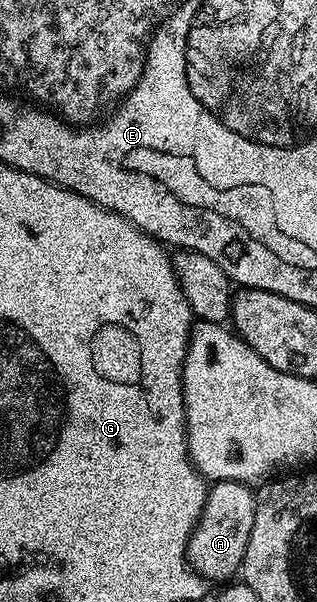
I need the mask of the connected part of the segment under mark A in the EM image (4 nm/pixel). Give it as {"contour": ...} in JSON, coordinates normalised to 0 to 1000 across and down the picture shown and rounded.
{"contour":[[[678,801],[653,814],[637,857],[587,907],[587,927],[603,944],[666,970],[700,972],[735,963],[763,945],[782,892],[795,892],[795,865],[808,865],[804,817],[773,802]]]}

